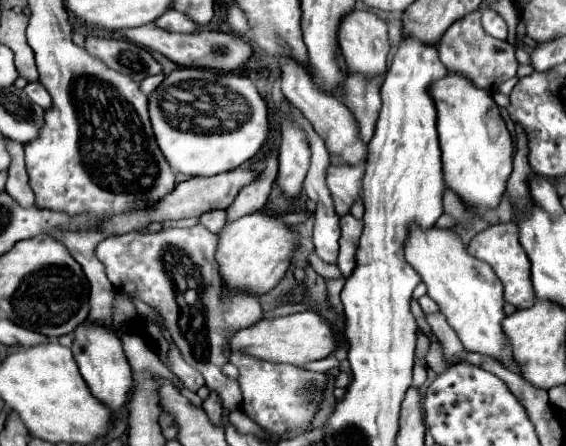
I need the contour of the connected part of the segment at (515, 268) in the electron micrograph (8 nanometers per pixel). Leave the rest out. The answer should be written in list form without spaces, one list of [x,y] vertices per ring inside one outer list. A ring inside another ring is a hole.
[[[514,221],[498,223],[498,225],[492,225],[492,227],[480,231],[470,241],[468,253],[480,261],[486,261],[494,269],[494,273],[498,275],[498,279],[504,285],[504,299],[508,303],[516,305],[518,309],[526,309],[526,307],[532,307],[536,303],[532,281],[530,281],[530,261],[518,243],[518,227]]]

